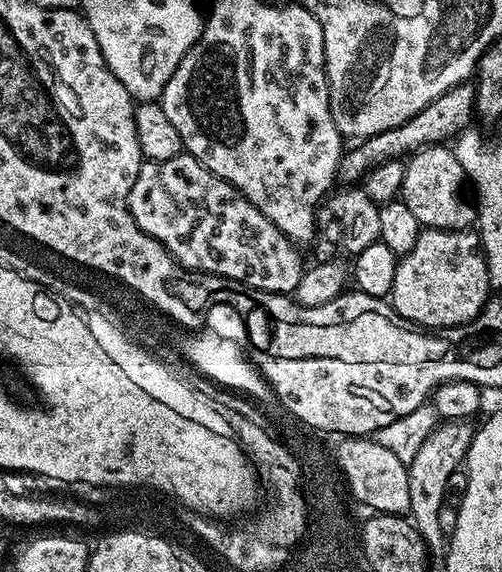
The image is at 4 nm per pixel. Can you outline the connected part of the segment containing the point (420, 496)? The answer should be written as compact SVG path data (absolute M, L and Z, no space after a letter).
M446 422L434 429L432 435L423 440L416 458L408 465L408 496L410 498L409 519L414 529L420 533L427 549L441 549L444 534L440 530L440 510L447 503L446 487L454 476L454 471L463 467L466 451L474 437L475 425L470 422Z

